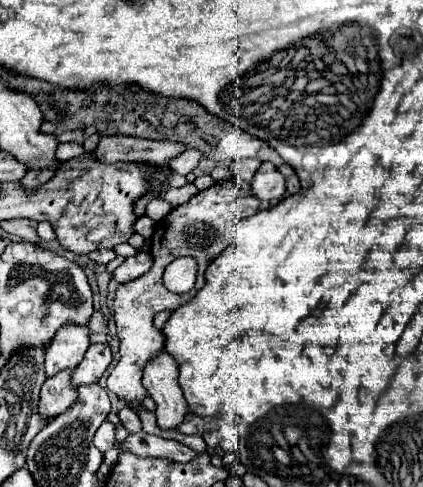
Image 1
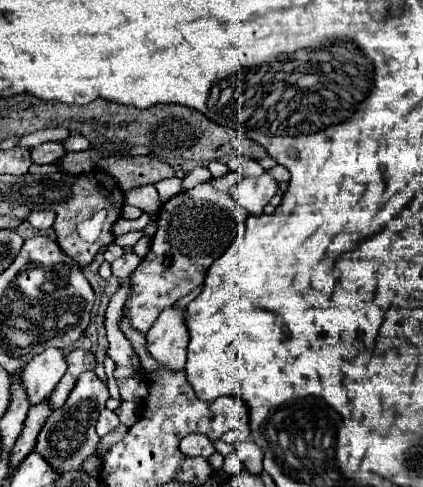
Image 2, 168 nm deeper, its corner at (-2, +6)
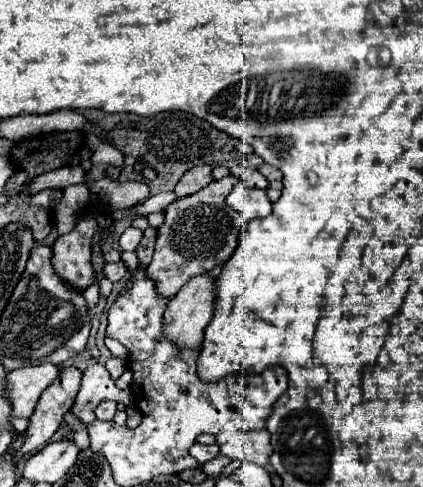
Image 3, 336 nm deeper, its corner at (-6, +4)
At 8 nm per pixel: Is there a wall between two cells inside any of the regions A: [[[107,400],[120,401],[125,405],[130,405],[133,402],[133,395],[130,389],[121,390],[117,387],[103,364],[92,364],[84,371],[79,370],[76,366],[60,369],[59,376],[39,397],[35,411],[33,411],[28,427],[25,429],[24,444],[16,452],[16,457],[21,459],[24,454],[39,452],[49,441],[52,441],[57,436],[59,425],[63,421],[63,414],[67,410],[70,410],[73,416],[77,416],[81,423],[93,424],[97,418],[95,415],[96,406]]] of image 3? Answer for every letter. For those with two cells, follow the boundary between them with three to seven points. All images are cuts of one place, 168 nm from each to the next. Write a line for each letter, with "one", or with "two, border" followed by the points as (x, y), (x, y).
A: two, border (83, 371), (79, 389), (70, 405), (70, 409)

